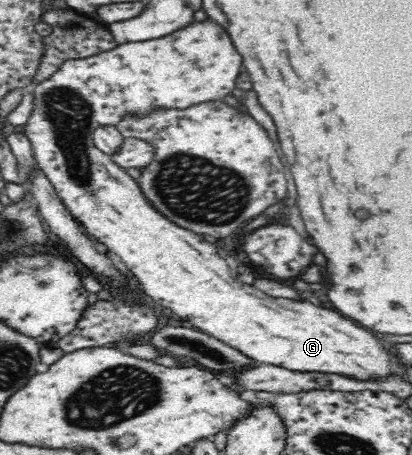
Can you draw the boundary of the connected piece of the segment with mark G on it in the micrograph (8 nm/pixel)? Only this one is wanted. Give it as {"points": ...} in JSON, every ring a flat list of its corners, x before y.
{"points":[[203,20,203,22,193,22,189,26,185,26,183,30,177,30,175,34,169,34,165,38,157,38,157,40,149,40,149,42,131,42,131,44,125,44,125,46,117,46,115,50,105,51,101,54,95,54,89,58,75,58,75,60,67,60,59,66,59,70,55,70,55,74,44,82,34,83,29,90,35,95,34,107,32,110,29,121,23,127,23,133,27,135,27,140,31,142,33,153,35,154,36,166,47,175,47,178,51,181,55,192,58,193,59,198,64,202,66,208,70,211,70,214,75,218,75,221,79,225,83,225,87,234,105,244,108,252,113,252,119,256,119,260,127,266,129,270,137,277,139,284,142,284,145,292,155,301,159,302,161,306,170,308,177,316,180,316,183,320,187,320,189,324,193,324,194,328,202,330,204,333,217,338,221,342,240,350,245,356,263,362,264,365,281,366,283,368,297,371,297,372,331,372,331,374,340,374,341,376,347,376,347,378,355,378,355,380,375,380,375,378,385,378,389,374,395,374,391,370,391,352,381,344,379,338,375,338,371,332,367,332,365,328,353,324,349,318,333,312,333,310,327,310,327,308,321,308,321,306,315,306,309,300,295,300,294,298,273,298,268,294,265,294,262,290,255,288,251,284,243,283,237,275,237,267,239,262,233,257,227,254,223,248,217,248,215,244,211,244,199,234,193,234,191,230,181,228,181,226,175,226,173,222,163,218,143,196,138,182,131,178,125,171,125,168,120,168,115,163,111,162,110,156,98,150,93,143,92,132,101,125,116,126,125,118,125,112,135,112,135,114,145,114,153,108,189,108,193,104,199,104,199,102,209,102,209,100,219,100,227,94,231,94,231,90,235,88,235,82,237,82,237,76,241,72,241,58,239,58,239,52,235,50,229,34,217,24,217,22,211,22,211,20]]}

